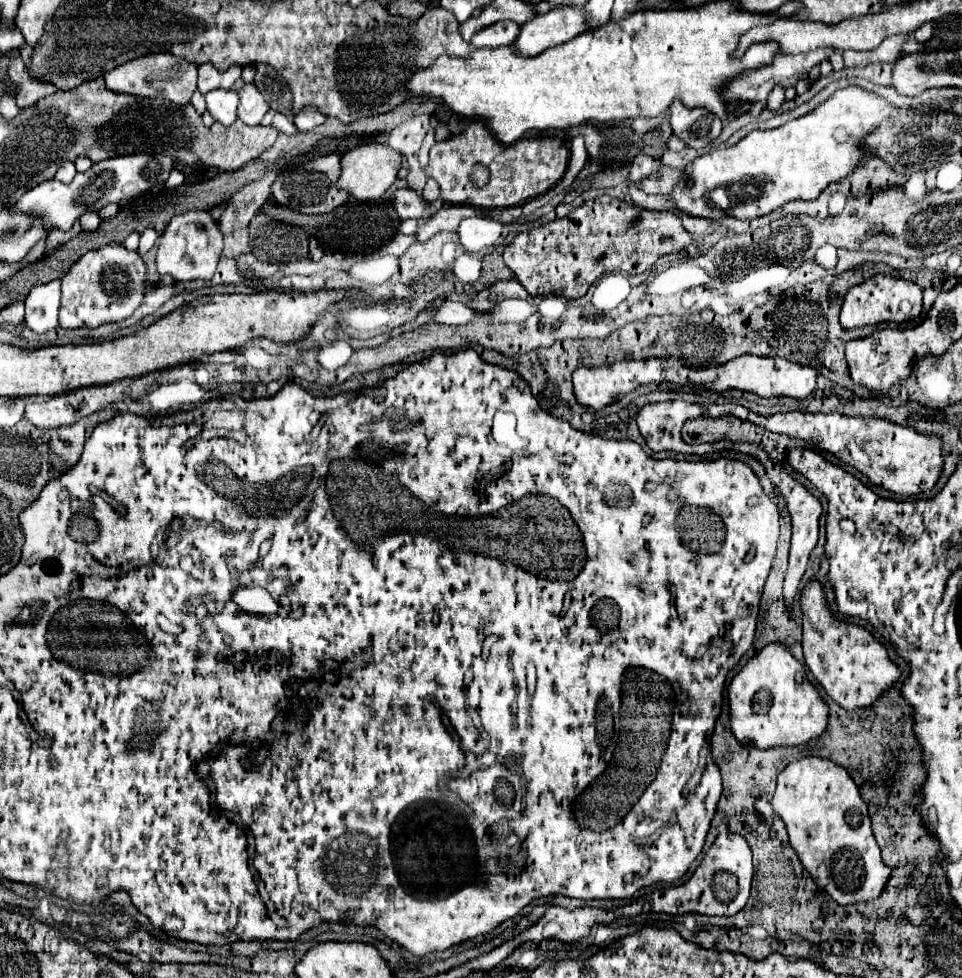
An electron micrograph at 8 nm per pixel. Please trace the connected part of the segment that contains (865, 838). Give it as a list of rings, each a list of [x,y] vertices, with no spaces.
[[[807,756],[801,760],[793,760],[777,778],[777,790],[773,796],[773,810],[783,818],[791,846],[799,854],[801,864],[811,872],[815,884],[825,890],[837,904],[857,904],[869,902],[881,896],[891,876],[891,868],[883,864],[881,850],[875,842],[871,832],[871,820],[867,812],[867,804],[859,796],[855,782],[851,780],[849,772],[827,758]]]

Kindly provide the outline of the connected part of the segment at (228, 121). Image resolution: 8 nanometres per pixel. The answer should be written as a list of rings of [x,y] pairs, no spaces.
[[[211,90],[207,96],[209,114],[221,122],[223,126],[231,126],[237,120],[237,104],[239,96],[233,90]]]

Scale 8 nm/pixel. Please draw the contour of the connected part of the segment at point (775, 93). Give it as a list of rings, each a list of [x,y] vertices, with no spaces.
[[[775,86],[767,98],[767,108],[769,110],[777,110],[781,104],[785,102],[785,90],[780,86]]]

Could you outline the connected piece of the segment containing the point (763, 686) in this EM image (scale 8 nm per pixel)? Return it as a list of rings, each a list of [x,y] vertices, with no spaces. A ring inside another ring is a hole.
[[[779,642],[765,646],[731,680],[729,708],[731,728],[737,740],[755,742],[757,748],[805,744],[825,732],[829,718],[829,706],[807,680],[803,664]]]

